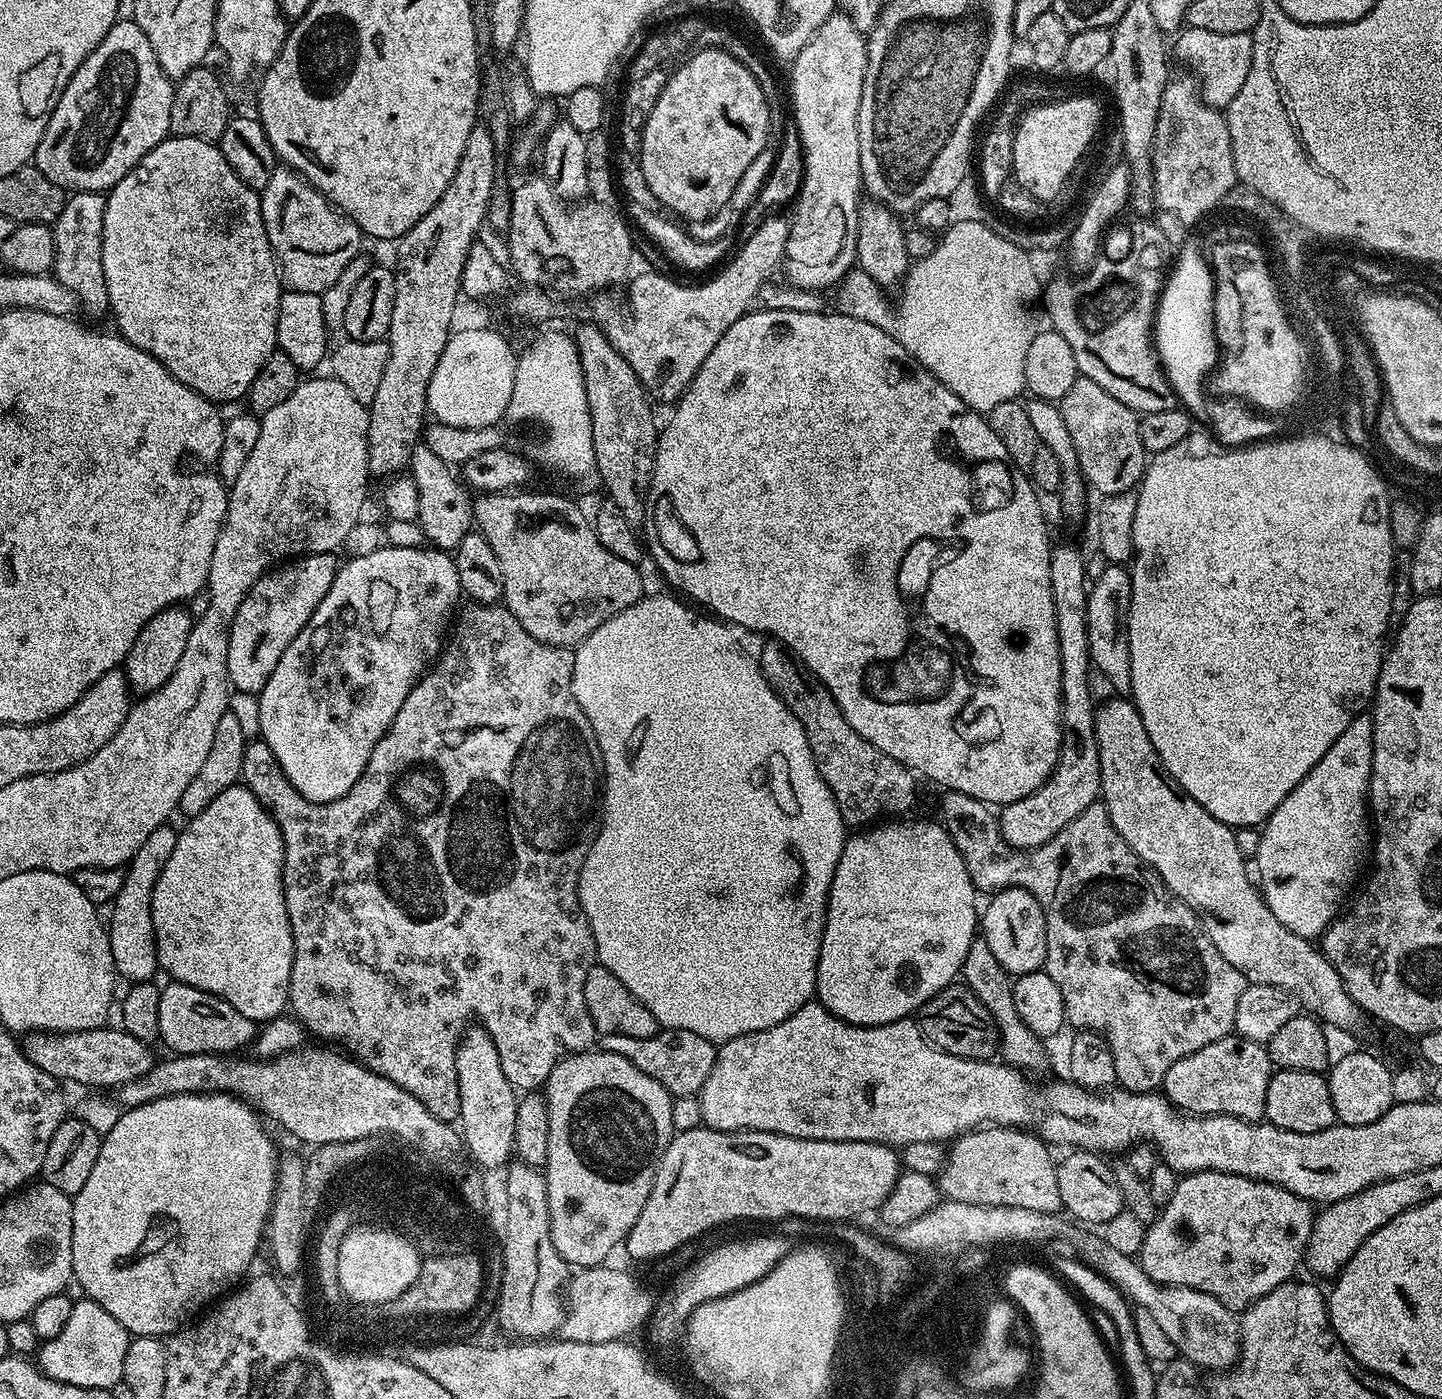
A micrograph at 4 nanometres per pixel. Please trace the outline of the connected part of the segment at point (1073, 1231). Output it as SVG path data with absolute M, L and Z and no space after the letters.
M945 1199L933 1206L926 1214L922 1214L920 1218L914 1218L914 1222L906 1222L906 1226L895 1229L896 1240L894 1239L894 1244L901 1252L917 1254L916 1252L949 1251L951 1253L953 1250L964 1246L987 1248L995 1246L994 1244L1020 1244L1023 1240L1028 1244L1044 1244L1047 1240L1068 1239L1072 1243L1073 1249L1071 1251L1080 1260L1108 1279L1127 1301L1142 1310L1149 1311L1153 1318L1158 1321L1158 1326L1163 1333L1170 1337L1170 1342L1174 1342L1177 1353L1183 1359L1196 1365L1197 1369L1205 1370L1204 1368L1209 1368L1209 1373L1212 1374L1223 1373L1235 1365L1236 1361L1240 1359L1240 1322L1233 1309L1227 1308L1225 1304L1218 1302L1218 1298L1214 1298L1202 1290L1154 1282L1146 1274L1146 1270L1142 1270L1139 1259L1126 1254L1118 1254L1118 1250L1106 1246L1103 1235L1096 1233L1095 1236L1092 1232L1095 1231L1085 1230L1083 1227L1069 1222L1060 1214L1049 1214L1038 1210L1022 1210L1022 1206L974 1206L970 1202L954 1202Z

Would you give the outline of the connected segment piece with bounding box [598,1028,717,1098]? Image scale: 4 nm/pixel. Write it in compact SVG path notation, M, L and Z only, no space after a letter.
M661 1028L650 1038L626 1038L626 1034L610 1034L600 1036L598 1048L601 1052L613 1052L626 1058L642 1074L650 1074L654 1082L667 1090L669 1096L695 1096L700 1093L706 1078L710 1078L710 1070L714 1070L717 1045L709 1037L694 1034L690 1030L677 1028Z

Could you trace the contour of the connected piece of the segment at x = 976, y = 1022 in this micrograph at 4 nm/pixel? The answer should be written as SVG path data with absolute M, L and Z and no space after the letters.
M953 982L927 1000L918 1013L918 1023L924 1031L924 1039L943 1052L967 1060L986 1060L997 1055L996 1023L990 1018L986 1006L978 1002L976 995L963 982Z

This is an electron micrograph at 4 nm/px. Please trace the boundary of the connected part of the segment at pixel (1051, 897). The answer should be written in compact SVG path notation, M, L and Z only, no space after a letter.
M945 791L944 797L940 800L940 816L944 828L950 834L950 838L954 842L954 846L958 846L958 854L962 854L962 862L966 862L966 870L970 874L973 886L981 893L995 894L1002 888L1025 888L1030 894L1034 894L1034 898L1038 902L1038 906L1042 906L1042 914L1046 922L1046 954L1044 955L1043 971L1047 972L1050 978L1054 978L1054 986L1058 986L1058 990L1062 990L1062 1002L1064 1003L1064 1018L1069 1025L1073 1024L1073 1029L1087 1030L1096 1032L1106 1042L1106 1046L1110 1046L1110 1054L1114 1054L1114 1070L1116 1071L1116 1084L1126 1092L1156 1092L1161 1087L1166 1078L1166 1070L1170 1070L1170 1066L1174 1062L1178 1062L1178 1058L1186 1058L1186 1054L1194 1054L1194 1050L1202 1050L1202 1046L1210 1046L1210 1042L1218 1042L1218 1038L1233 1035L1236 1023L1234 1022L1234 1010L1238 1008L1238 998L1242 998L1246 981L1244 976L1238 970L1234 970L1234 966L1230 966L1230 962L1226 962L1226 958L1222 958L1222 954L1218 954L1216 947L1210 942L1210 938L1204 933L1204 929L1192 909L1187 908L1184 903L1168 887L1162 882L1162 878L1157 872L1148 867L1138 854L1134 854L1132 847L1122 838L1122 834L1118 834L1118 830L1114 830L1114 822L1110 822L1110 814L1104 809L1103 803L1097 802L1086 806L1086 810L1082 810L1082 814L1078 814L1078 818L1074 818L1074 822L1070 822L1062 830L1058 830L1058 834L1054 834L1054 838L1050 838L1050 842L1046 842L1037 848L1011 848L1002 838L1000 833L1000 821L997 813L993 811L989 805L982 803L978 798L970 798L970 794L962 794L961 792Z

